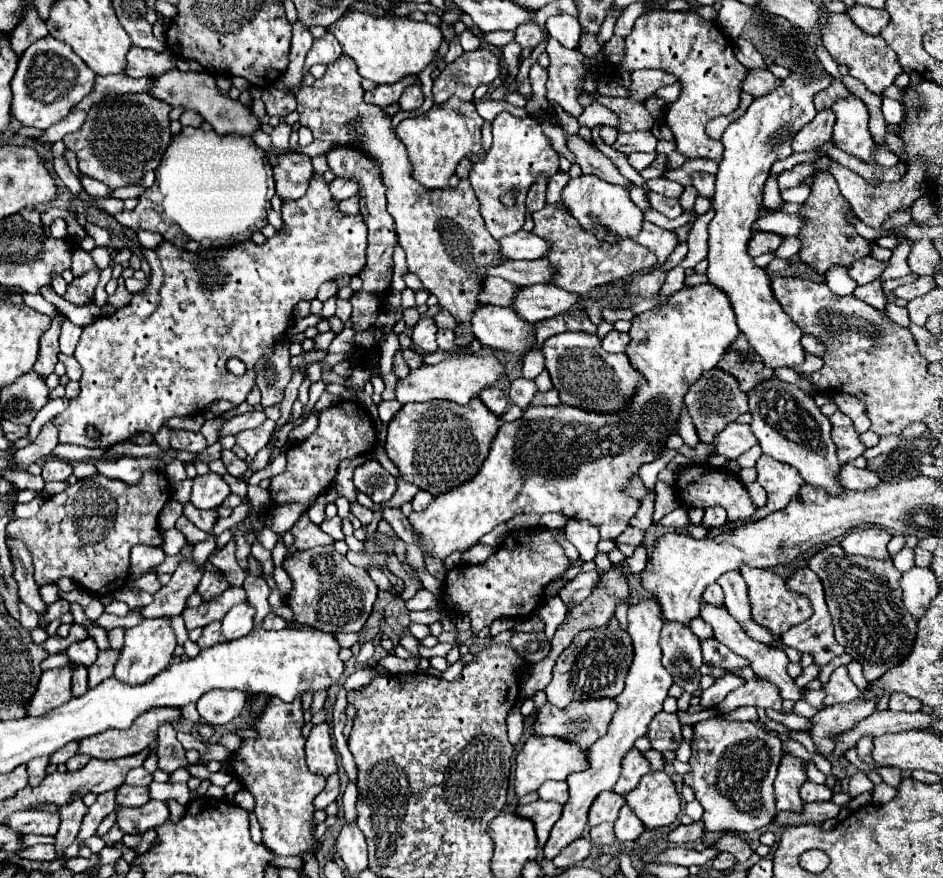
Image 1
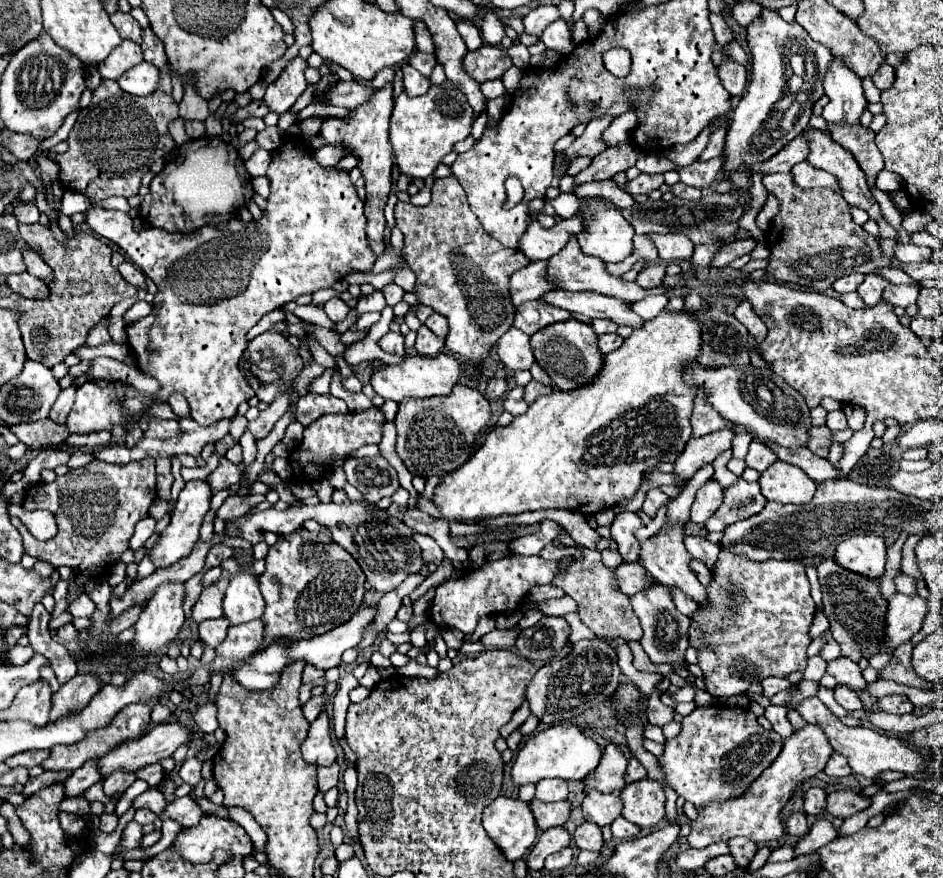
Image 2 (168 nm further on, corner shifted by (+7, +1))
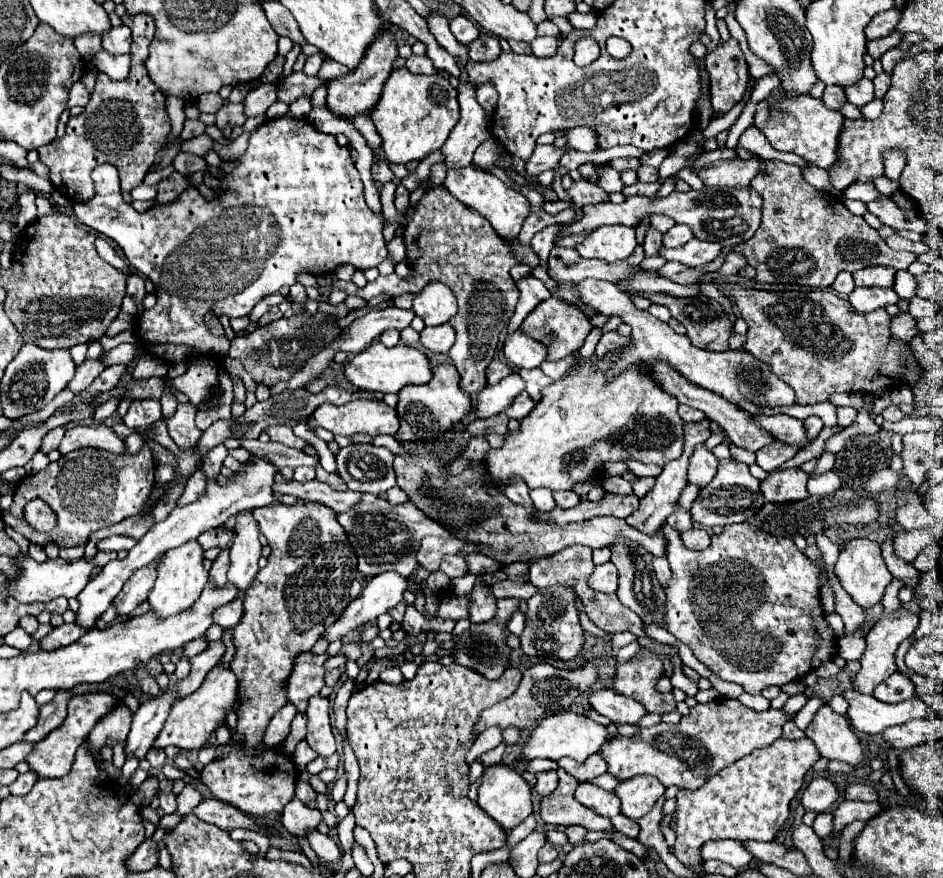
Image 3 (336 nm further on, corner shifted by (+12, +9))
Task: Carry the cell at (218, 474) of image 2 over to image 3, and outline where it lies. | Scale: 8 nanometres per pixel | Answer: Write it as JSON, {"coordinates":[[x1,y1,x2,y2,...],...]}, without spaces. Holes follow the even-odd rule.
{"coordinates":[[197,470,197,472,187,480,187,486,185,486,183,494,181,494,179,500,177,500,177,506,187,506,187,504,195,502,195,498,199,498,199,494,203,494,203,490,205,490,205,480,207,480,207,476,205,476,201,470]]}

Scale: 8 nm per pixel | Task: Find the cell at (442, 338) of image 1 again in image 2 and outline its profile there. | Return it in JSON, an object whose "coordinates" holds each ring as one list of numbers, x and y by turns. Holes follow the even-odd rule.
{"coordinates":[[436,312,426,320,426,326,428,326,438,338,446,338,446,334,448,334,448,322,446,322,446,318,440,316,440,314,436,314]]}

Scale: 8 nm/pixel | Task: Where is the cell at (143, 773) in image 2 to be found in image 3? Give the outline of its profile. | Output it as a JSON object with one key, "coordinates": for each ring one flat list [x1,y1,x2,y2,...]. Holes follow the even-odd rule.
{"coordinates":[[151,748,149,750,149,754,147,754,147,760,149,760,149,764,153,766,153,768,161,768,163,764,165,764,165,750,161,750,161,748]]}

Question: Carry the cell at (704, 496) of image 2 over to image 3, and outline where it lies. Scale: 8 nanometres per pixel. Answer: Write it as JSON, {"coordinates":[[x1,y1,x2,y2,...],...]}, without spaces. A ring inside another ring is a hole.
{"coordinates":[[705,444,695,446,691,458,689,458,689,474,687,480,691,484,697,486,707,486,707,482,711,482,711,478,715,478,715,466,717,466,717,458,713,456,711,450,705,448]]}

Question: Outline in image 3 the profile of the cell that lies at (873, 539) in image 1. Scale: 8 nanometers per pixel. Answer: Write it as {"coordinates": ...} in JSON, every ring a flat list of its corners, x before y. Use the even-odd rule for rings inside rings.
{"coordinates":[[857,538,851,540,849,546,839,554,839,560,835,564,835,574,841,580,843,590,853,598,853,602,857,606,861,606,863,610,873,608,875,604,881,604,885,588,889,586,889,582,893,580,893,576,889,574,883,556,881,556,881,546,877,542,865,540,865,538]]}

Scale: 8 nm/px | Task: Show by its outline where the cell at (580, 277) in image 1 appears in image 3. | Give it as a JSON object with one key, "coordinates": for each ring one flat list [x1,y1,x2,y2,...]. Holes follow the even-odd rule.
{"coordinates":[[652,215,650,220,651,226,659,230,663,234,672,228,676,223,673,219,664,215]]}

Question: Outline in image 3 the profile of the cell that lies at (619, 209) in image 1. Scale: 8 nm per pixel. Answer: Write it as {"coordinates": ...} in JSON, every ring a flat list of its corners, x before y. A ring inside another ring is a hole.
{"coordinates":[[603,226,577,246,583,258,601,258,607,262,625,260,635,250,635,230,627,226]]}

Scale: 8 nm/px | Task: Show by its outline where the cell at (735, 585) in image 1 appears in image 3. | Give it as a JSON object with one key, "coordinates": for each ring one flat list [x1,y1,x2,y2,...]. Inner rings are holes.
{"coordinates":[[675,506,671,518,667,518,667,524,673,526,675,530,679,530,679,532,683,532,687,528,693,528,693,520,691,520,689,512,685,512,681,506]]}

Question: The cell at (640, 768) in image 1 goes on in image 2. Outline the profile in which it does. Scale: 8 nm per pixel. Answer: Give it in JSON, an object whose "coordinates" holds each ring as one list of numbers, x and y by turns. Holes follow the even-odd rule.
{"coordinates":[[614,742,608,744,594,776,586,780,588,788,596,788,600,792,620,792,626,786,626,766,628,760,622,750]]}

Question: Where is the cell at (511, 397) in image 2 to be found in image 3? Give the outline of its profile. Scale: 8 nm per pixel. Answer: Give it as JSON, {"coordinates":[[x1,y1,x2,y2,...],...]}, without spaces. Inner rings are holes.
{"coordinates":[[523,392,523,394,519,394,519,398,513,402,513,406,505,410,505,414,507,414,509,418,523,420,533,408,535,408,535,400,533,400,527,392]]}

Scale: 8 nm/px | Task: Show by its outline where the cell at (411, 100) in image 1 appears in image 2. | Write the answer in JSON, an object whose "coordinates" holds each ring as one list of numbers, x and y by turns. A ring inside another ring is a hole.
{"coordinates":[[404,64,402,68,402,82,404,82,404,94,408,96,422,96,430,88,430,80,424,78,418,70,414,70,410,64]]}

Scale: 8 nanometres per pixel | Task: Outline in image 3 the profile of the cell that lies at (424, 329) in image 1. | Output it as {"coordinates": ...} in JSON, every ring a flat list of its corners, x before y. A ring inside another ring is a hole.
{"coordinates":[[449,324,425,328,421,332,421,344,431,352,447,354,451,350,451,346,455,344,455,328,449,326]]}

